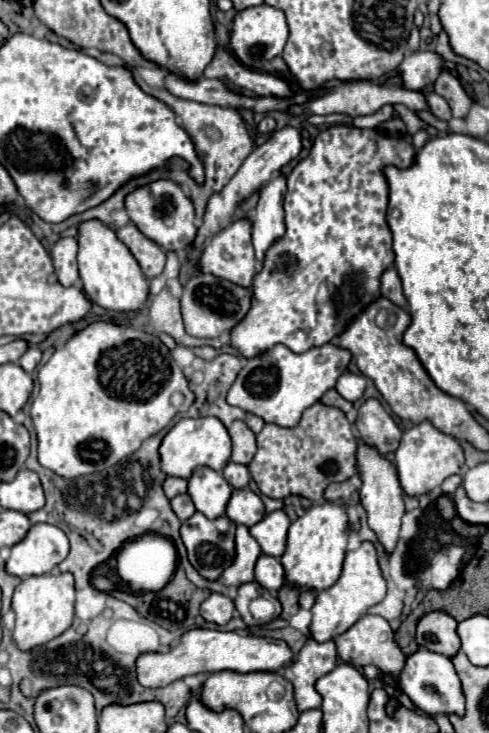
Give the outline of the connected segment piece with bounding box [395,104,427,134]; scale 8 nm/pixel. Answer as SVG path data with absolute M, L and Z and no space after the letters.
M397 104L395 106L395 112L401 116L401 120L407 124L407 132L409 134L415 134L415 132L419 132L419 130L425 130L427 127L427 123L421 120L415 112L411 112L411 110L407 110L403 104Z

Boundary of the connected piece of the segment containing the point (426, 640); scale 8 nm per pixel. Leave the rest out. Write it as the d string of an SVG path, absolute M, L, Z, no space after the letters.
M445 612L425 614L417 624L417 644L423 650L453 658L461 650L455 618Z

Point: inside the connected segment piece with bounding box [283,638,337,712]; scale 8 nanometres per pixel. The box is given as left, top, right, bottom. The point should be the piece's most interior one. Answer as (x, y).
(315, 660)

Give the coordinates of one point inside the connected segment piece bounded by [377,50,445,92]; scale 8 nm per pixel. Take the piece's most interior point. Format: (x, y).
(418, 70)

